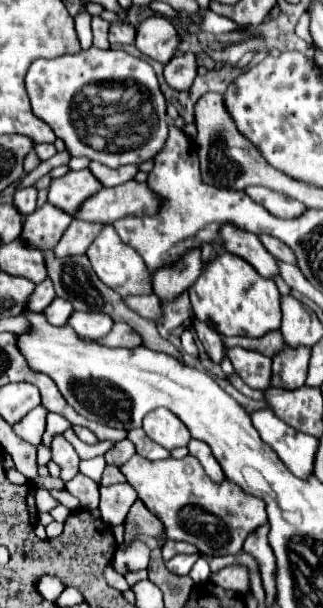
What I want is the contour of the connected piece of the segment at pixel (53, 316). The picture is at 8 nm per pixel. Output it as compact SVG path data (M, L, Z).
M54 298L52 304L44 310L44 316L52 326L64 326L70 314L72 314L72 306L70 302L64 302L64 298Z

